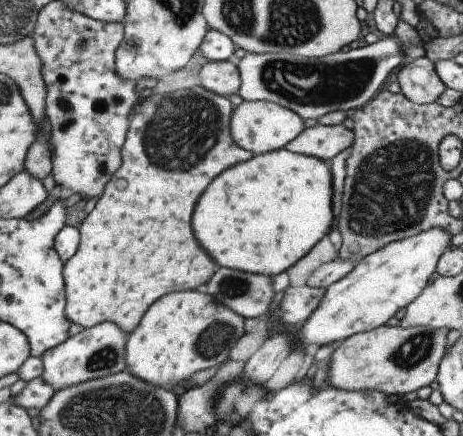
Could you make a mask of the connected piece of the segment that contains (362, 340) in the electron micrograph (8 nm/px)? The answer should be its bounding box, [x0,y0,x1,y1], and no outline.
[325,324,447,396]

